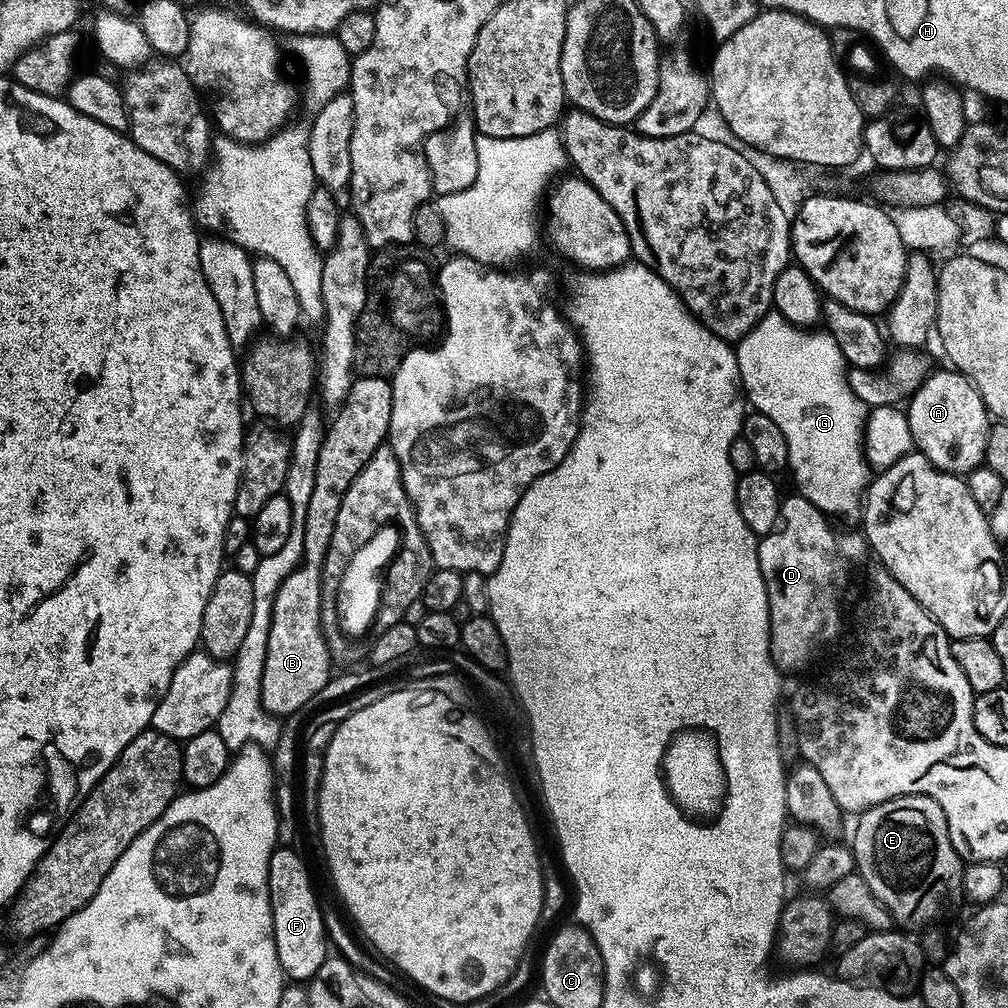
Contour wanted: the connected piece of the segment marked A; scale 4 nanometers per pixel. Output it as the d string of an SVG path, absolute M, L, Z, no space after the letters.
M947 370L948 372L936 372L933 371L929 374L925 380L920 384L920 388L917 392L913 392L910 399L906 404L906 415L909 420L910 434L912 435L912 442L915 451L920 452L927 458L935 468L940 469L942 472L954 472L957 474L967 474L973 472L976 468L981 467L984 464L984 451L986 450L986 438L988 437L988 429L990 427L990 413L987 408L984 407L982 398L978 394L978 390L972 385L971 380L968 377L962 375L962 373L955 370Z

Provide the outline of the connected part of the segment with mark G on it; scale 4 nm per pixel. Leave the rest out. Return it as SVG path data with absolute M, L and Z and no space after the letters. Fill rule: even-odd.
M770 310L738 341L734 351L747 403L755 411L766 414L782 430L782 438L786 438L788 468L800 487L799 495L829 517L859 517L870 483L870 465L864 452L864 429L870 408L848 385L846 361L842 350L838 350L838 342L827 331L805 330L790 323L782 313Z

